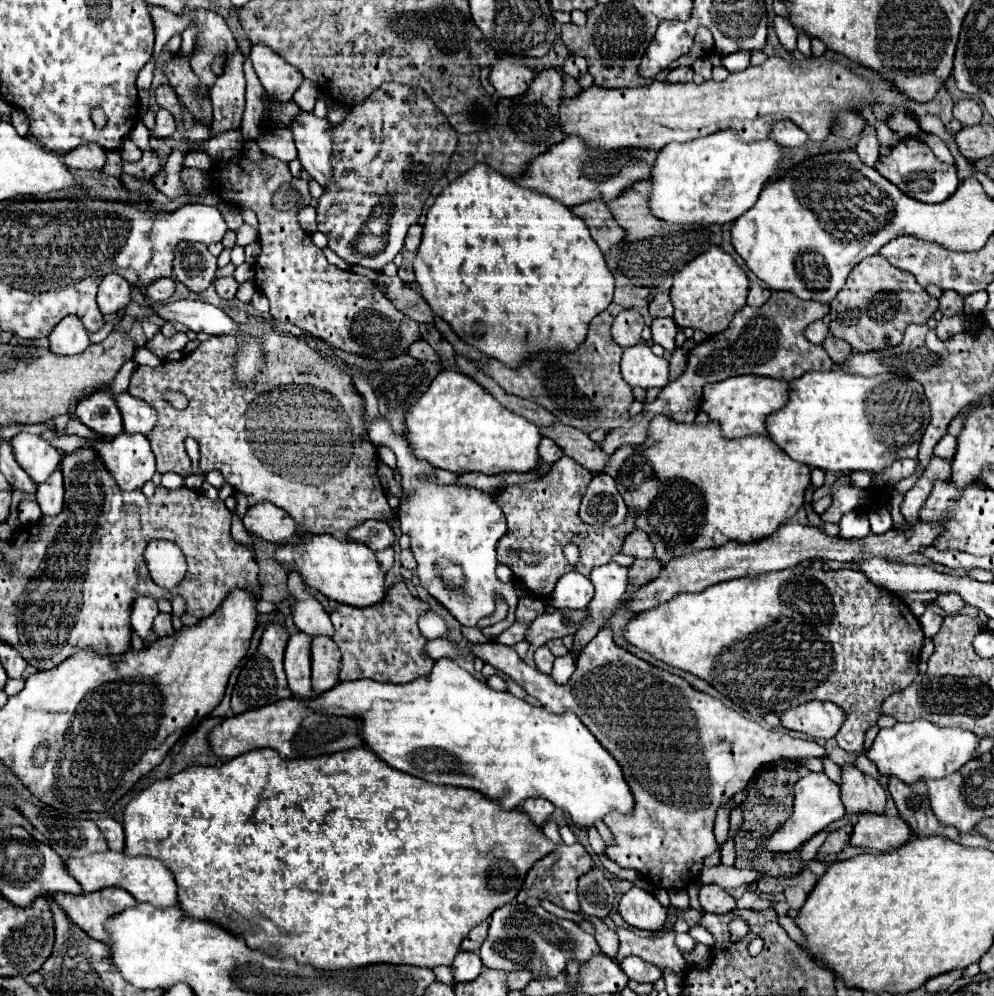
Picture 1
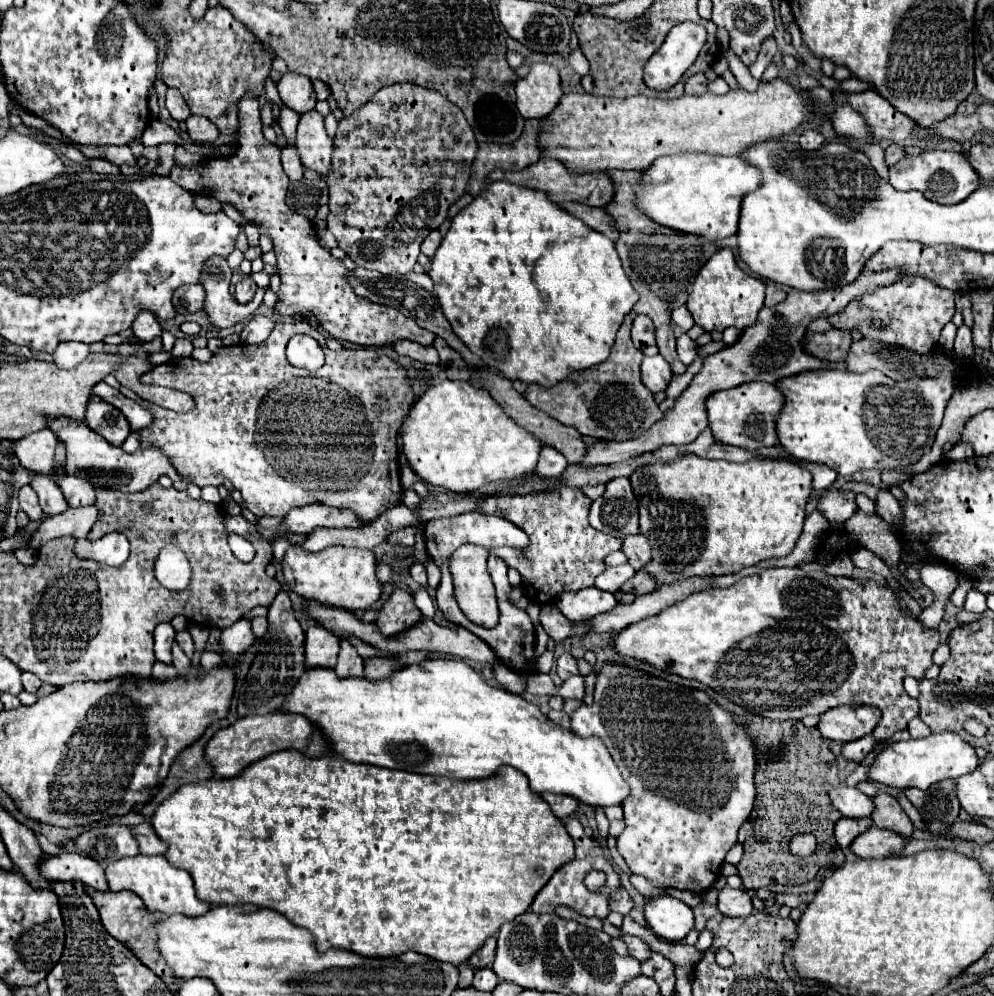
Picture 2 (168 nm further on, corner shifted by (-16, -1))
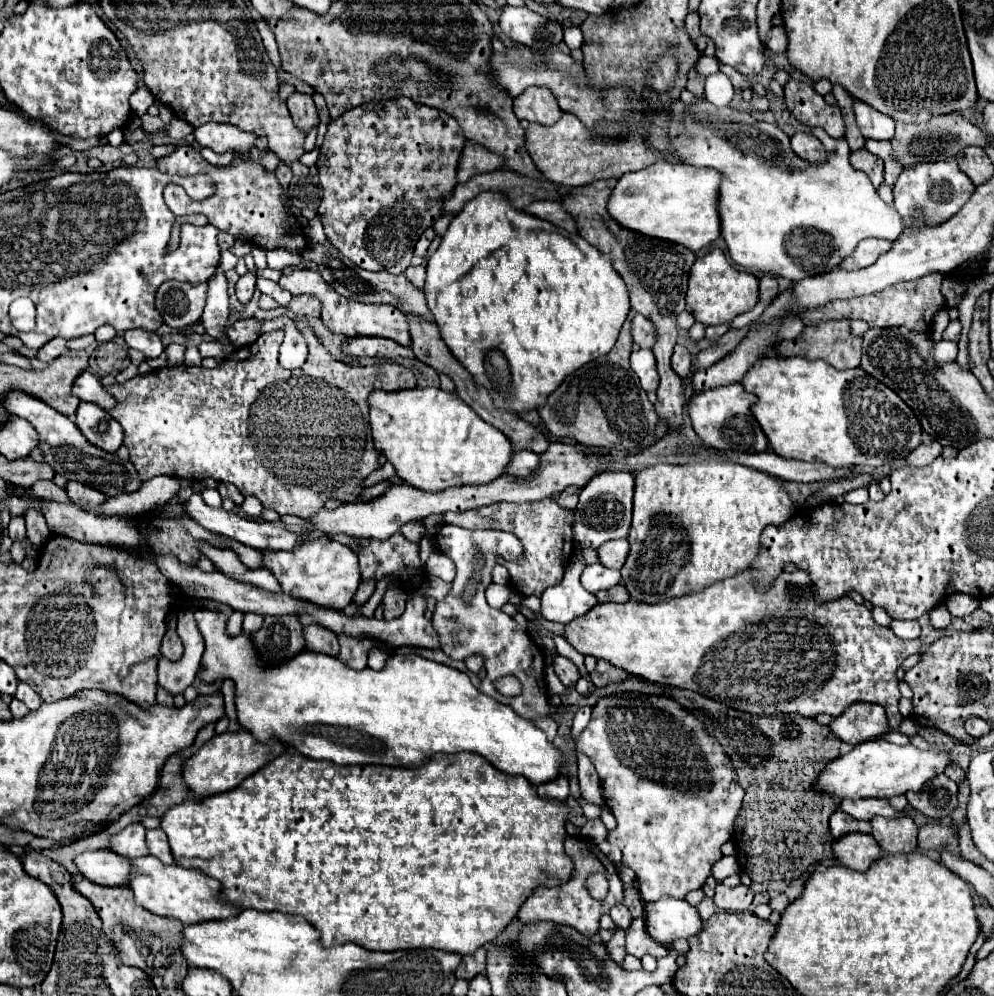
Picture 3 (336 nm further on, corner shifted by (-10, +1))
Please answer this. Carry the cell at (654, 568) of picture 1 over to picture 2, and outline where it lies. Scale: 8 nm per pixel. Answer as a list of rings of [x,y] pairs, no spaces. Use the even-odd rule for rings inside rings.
[[[640,570],[628,582],[624,582],[620,592],[632,592],[634,596],[640,596],[640,594],[650,594],[654,588],[656,588],[654,578],[650,574],[646,574],[644,570]]]

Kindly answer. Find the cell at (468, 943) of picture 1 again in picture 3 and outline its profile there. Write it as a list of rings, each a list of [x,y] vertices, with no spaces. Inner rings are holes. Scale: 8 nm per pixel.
[[[478,948],[474,954],[462,956],[460,966],[456,968],[456,978],[470,980],[476,974],[482,974],[484,970],[486,970],[486,950],[484,948]]]

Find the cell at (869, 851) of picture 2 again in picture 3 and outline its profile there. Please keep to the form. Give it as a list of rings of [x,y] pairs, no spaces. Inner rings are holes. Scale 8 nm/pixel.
[[[846,834],[838,838],[832,846],[834,856],[844,864],[854,870],[868,870],[872,862],[882,858],[884,850],[878,846],[872,834]]]

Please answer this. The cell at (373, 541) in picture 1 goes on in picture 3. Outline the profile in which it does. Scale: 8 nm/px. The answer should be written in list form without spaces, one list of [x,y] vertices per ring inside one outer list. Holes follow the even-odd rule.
[[[408,522],[408,524],[404,524],[404,526],[400,528],[400,532],[402,532],[404,538],[410,540],[410,542],[420,542],[420,538],[422,538],[422,534],[424,534],[420,522]]]

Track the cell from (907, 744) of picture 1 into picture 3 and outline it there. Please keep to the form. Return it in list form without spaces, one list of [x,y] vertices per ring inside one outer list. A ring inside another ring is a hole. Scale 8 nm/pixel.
[[[884,740],[864,742],[852,748],[852,752],[832,760],[822,776],[818,778],[816,788],[838,798],[892,798],[908,790],[918,792],[928,780],[942,774],[946,766],[952,764],[948,752],[940,750],[918,750],[912,744],[896,746]]]

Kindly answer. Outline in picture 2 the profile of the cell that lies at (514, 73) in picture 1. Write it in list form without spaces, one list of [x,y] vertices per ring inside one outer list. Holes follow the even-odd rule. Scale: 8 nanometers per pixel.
[[[530,64],[530,74],[516,84],[516,108],[524,118],[544,118],[560,102],[558,70],[550,64]]]

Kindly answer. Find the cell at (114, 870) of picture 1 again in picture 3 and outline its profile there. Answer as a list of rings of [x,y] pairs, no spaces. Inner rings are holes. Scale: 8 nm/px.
[[[150,854],[134,858],[130,860],[130,864],[132,870],[130,870],[128,888],[134,892],[136,904],[144,906],[152,914],[178,918],[182,924],[190,924],[190,922],[196,924],[198,920],[220,920],[238,914],[238,908],[218,902],[220,884],[196,868],[182,868],[176,864],[166,866],[156,856]]]

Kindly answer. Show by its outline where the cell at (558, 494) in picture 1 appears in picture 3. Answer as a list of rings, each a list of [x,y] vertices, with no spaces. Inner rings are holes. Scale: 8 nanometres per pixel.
[[[556,498],[538,500],[534,504],[490,504],[486,508],[474,508],[470,512],[446,512],[444,522],[470,530],[496,528],[518,536],[524,546],[522,558],[516,562],[498,558],[498,564],[508,568],[510,582],[522,596],[542,596],[546,588],[560,584],[566,562],[574,550],[574,510],[562,508]]]

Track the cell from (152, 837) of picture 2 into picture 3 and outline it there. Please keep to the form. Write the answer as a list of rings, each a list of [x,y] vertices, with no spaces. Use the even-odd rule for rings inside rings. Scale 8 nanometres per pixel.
[[[160,828],[146,830],[146,846],[148,846],[150,854],[160,858],[164,864],[174,864],[172,852],[170,852],[170,846],[168,846],[168,838]]]

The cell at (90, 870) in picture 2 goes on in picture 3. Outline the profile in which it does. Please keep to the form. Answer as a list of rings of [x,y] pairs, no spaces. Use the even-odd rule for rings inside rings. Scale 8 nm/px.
[[[110,850],[82,852],[74,858],[78,872],[100,886],[122,886],[130,876],[130,860]]]

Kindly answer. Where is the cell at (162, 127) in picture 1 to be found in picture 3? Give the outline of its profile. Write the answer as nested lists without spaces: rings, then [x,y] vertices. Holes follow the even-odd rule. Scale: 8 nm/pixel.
[[[206,122],[194,130],[194,138],[200,146],[212,148],[214,152],[226,152],[230,148],[234,152],[244,154],[254,146],[258,136],[244,132],[244,130],[238,130],[230,124]]]

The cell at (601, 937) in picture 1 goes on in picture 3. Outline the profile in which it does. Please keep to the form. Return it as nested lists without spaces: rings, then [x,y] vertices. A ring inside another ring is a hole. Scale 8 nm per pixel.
[[[636,918],[636,920],[632,920],[630,928],[626,930],[626,952],[636,958],[642,958],[646,954],[662,958],[668,954],[668,948],[662,946],[660,942],[656,942],[654,938],[650,938],[650,934],[646,932],[644,920]]]

